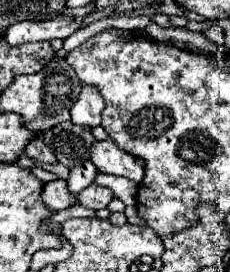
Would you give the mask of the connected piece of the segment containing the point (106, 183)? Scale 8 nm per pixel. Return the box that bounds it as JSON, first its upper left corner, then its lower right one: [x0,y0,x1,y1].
[94,173,145,226]

